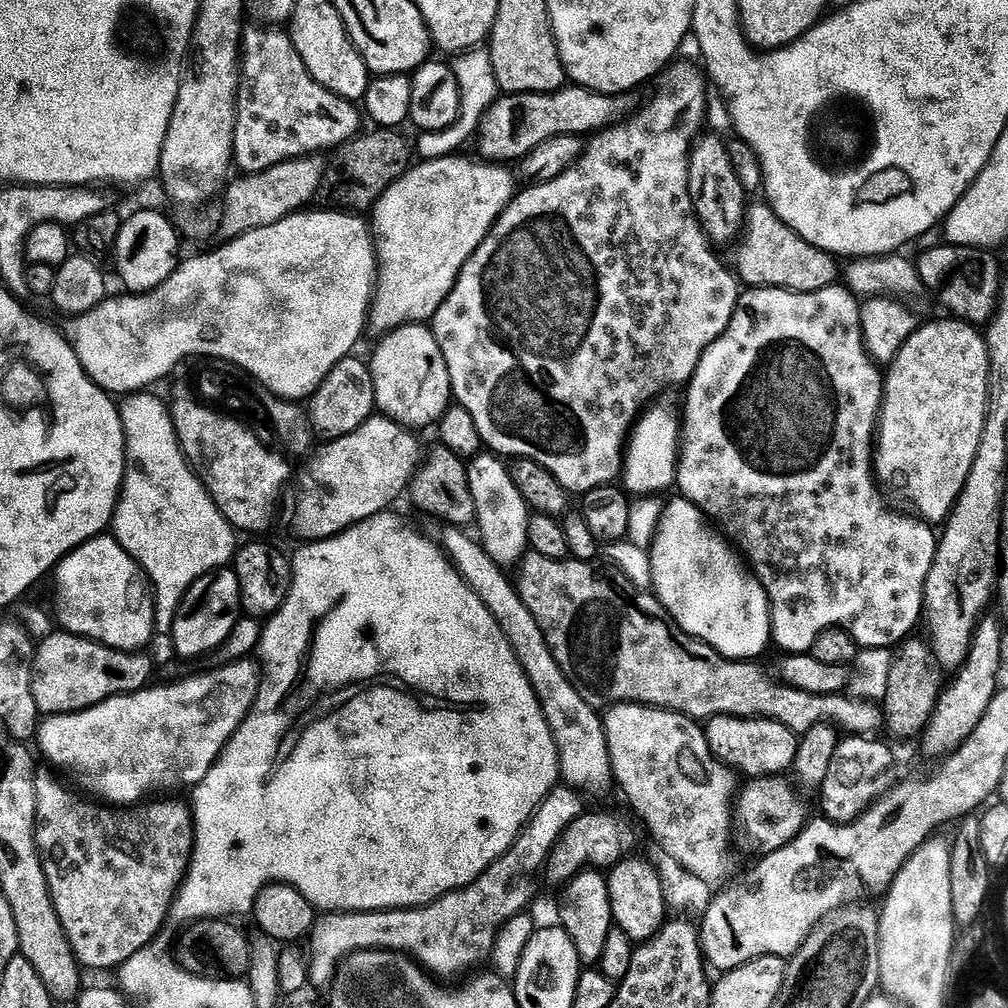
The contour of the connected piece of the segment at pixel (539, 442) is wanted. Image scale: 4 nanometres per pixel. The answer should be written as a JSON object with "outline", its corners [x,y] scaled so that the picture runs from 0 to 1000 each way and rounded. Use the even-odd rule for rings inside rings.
{"outline":[[[677,60],[668,63],[654,76],[647,100],[636,111],[628,110],[622,117],[592,130],[584,138],[588,138],[584,143],[582,140],[575,158],[554,173],[554,177],[541,183],[521,186],[521,190],[513,189],[509,193],[504,205],[492,217],[492,222],[484,229],[484,235],[476,241],[474,248],[470,248],[456,270],[452,283],[427,318],[435,347],[438,347],[438,355],[442,355],[451,400],[466,407],[466,415],[470,415],[474,422],[474,431],[481,441],[497,453],[529,456],[542,462],[542,466],[546,466],[556,481],[567,490],[578,490],[586,484],[606,480],[616,471],[621,457],[621,441],[631,412],[633,417],[640,408],[638,405],[662,385],[671,385],[674,381],[679,383],[686,378],[696,351],[720,327],[734,298],[736,286],[727,267],[723,263],[722,267],[706,251],[707,243],[690,217],[690,207],[687,204],[687,189],[683,188],[683,164],[688,146],[699,130],[697,127],[698,118],[702,115],[704,79],[693,63],[690,64]]]}

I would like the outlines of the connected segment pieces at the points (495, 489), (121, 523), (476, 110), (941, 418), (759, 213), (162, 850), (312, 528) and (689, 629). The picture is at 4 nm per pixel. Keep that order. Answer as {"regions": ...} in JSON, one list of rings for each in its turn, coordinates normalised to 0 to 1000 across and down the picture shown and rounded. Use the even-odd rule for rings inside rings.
{"regions":[[[[477,450],[464,460],[464,477],[472,503],[470,520],[471,523],[476,523],[474,535],[482,550],[486,550],[486,554],[490,554],[490,558],[501,565],[507,564],[507,560],[515,561],[525,547],[526,505],[518,490],[514,490],[514,482],[510,482],[506,474],[504,460],[495,451]]],[[[151,391],[128,392],[124,396],[127,398],[118,402],[127,461],[109,524],[115,537],[143,563],[143,568],[153,584],[155,627],[167,629],[170,628],[171,615],[175,612],[175,605],[187,587],[187,582],[205,567],[223,563],[233,553],[236,539],[234,540],[235,529],[218,509],[210,491],[202,485],[202,479],[198,477],[184,454],[183,447],[179,445],[168,402],[164,398],[162,401],[155,393],[147,392]]],[[[475,46],[465,51],[455,53],[447,61],[448,68],[450,73],[454,77],[454,85],[456,86],[456,115],[447,123],[442,129],[438,131],[422,131],[416,137],[417,140],[411,143],[412,150],[415,152],[418,160],[422,159],[434,159],[439,155],[446,155],[457,150],[456,146],[463,141],[464,138],[469,138],[469,135],[473,132],[476,124],[476,118],[486,109],[486,105],[491,99],[497,94],[496,86],[494,81],[490,77],[490,65],[488,64],[488,53],[483,47]]],[[[939,316],[918,325],[910,324],[909,330],[894,343],[879,369],[877,400],[871,418],[872,463],[874,460],[885,468],[897,468],[901,488],[909,499],[908,507],[925,522],[936,521],[944,511],[944,502],[966,462],[980,410],[980,338],[968,330],[971,328],[965,322]]],[[[747,201],[742,208],[738,243],[728,261],[733,277],[747,286],[782,286],[786,290],[811,290],[826,285],[834,277],[830,255],[800,240],[761,201]],[[742,230],[742,231],[741,231]],[[734,269],[734,270],[733,270]],[[738,278],[739,279],[738,279]]],[[[37,765],[34,770],[36,782],[36,840],[39,849],[44,856],[44,866],[50,879],[50,887],[54,899],[58,903],[58,911],[67,928],[69,938],[73,942],[75,951],[84,961],[87,960],[115,960],[118,961],[130,948],[144,943],[147,937],[159,925],[163,912],[171,905],[171,895],[179,883],[180,877],[187,864],[187,858],[190,852],[192,840],[192,806],[179,794],[155,794],[152,798],[138,799],[139,806],[131,800],[108,800],[94,793],[82,794],[75,786],[70,786],[58,771],[52,766]]],[[[370,411],[359,423],[355,423],[355,427],[336,433],[334,437],[325,437],[322,444],[314,443],[305,453],[306,460],[300,461],[295,468],[293,465],[292,475],[289,477],[290,528],[298,538],[325,536],[328,532],[342,528],[349,521],[359,519],[363,514],[386,507],[390,503],[389,499],[404,489],[409,469],[413,467],[419,452],[417,440],[409,433],[412,432],[400,421],[394,421],[380,411]]],[[[664,495],[660,499],[645,545],[649,589],[658,597],[659,604],[671,614],[671,620],[681,629],[691,631],[723,655],[749,656],[761,645],[762,639],[764,643],[766,635],[766,600],[762,598],[760,585],[754,579],[749,566],[736,558],[731,545],[711,527],[707,517],[699,512],[697,506],[684,496],[670,495]]]]}

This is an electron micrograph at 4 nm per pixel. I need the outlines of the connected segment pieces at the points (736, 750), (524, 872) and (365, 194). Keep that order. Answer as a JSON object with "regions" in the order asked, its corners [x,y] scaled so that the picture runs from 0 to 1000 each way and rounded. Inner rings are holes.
{"regions":[[[[708,710],[701,715],[702,739],[713,754],[723,760],[735,758],[747,771],[776,768],[790,756],[791,727],[785,726],[771,714],[739,712],[736,710]]],[[[553,780],[544,787],[544,790],[532,802],[532,807],[524,813],[524,817],[516,830],[508,837],[508,842],[498,851],[491,853],[484,862],[478,866],[469,877],[464,877],[452,885],[444,885],[438,892],[430,897],[422,897],[419,901],[407,901],[404,903],[382,903],[380,905],[351,905],[353,913],[329,913],[317,929],[321,929],[321,940],[317,940],[317,948],[313,948],[313,958],[306,956],[306,967],[313,964],[324,966],[329,964],[329,948],[337,948],[341,940],[353,940],[353,937],[393,937],[393,940],[399,940],[405,947],[421,957],[428,965],[452,964],[466,956],[472,955],[482,946],[487,945],[492,938],[492,929],[496,920],[503,913],[517,908],[520,901],[528,893],[532,881],[528,878],[528,872],[537,868],[548,841],[554,835],[554,831],[580,805],[576,787],[570,782]]],[[[393,129],[369,130],[373,131],[366,135],[354,134],[353,138],[343,140],[328,152],[329,160],[324,160],[321,176],[317,178],[317,187],[313,192],[313,197],[321,201],[318,203],[338,210],[364,211],[373,205],[377,193],[405,170],[405,158],[411,155],[411,151],[396,135],[398,132]]]]}

